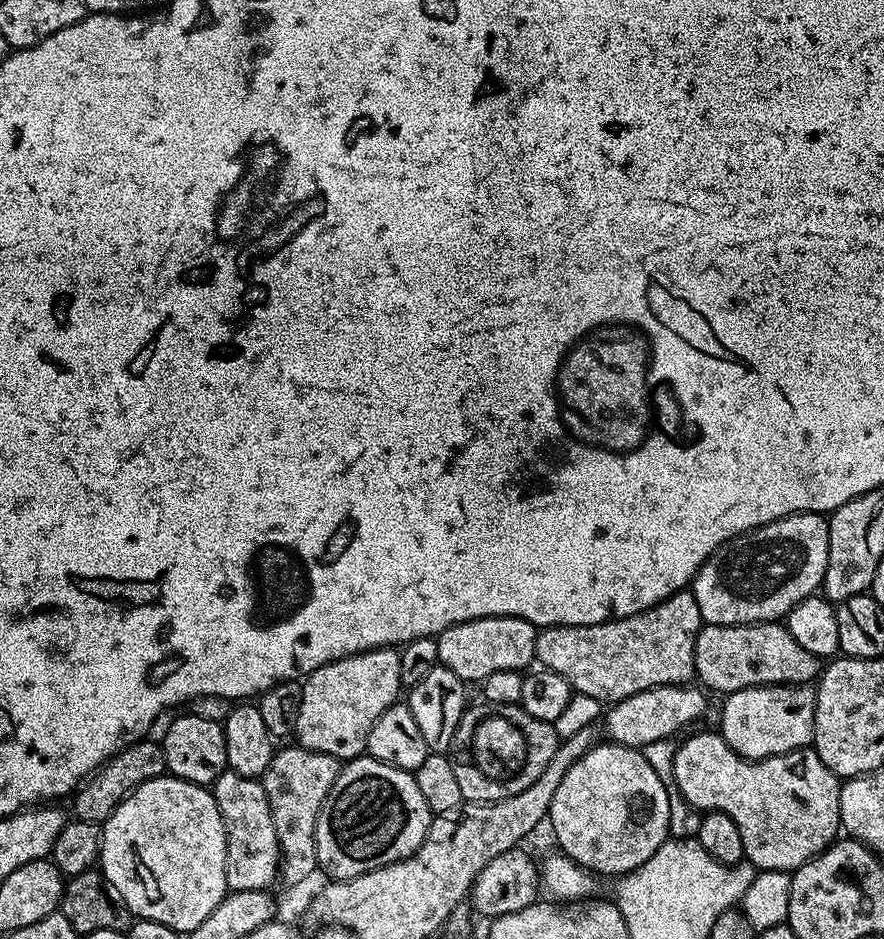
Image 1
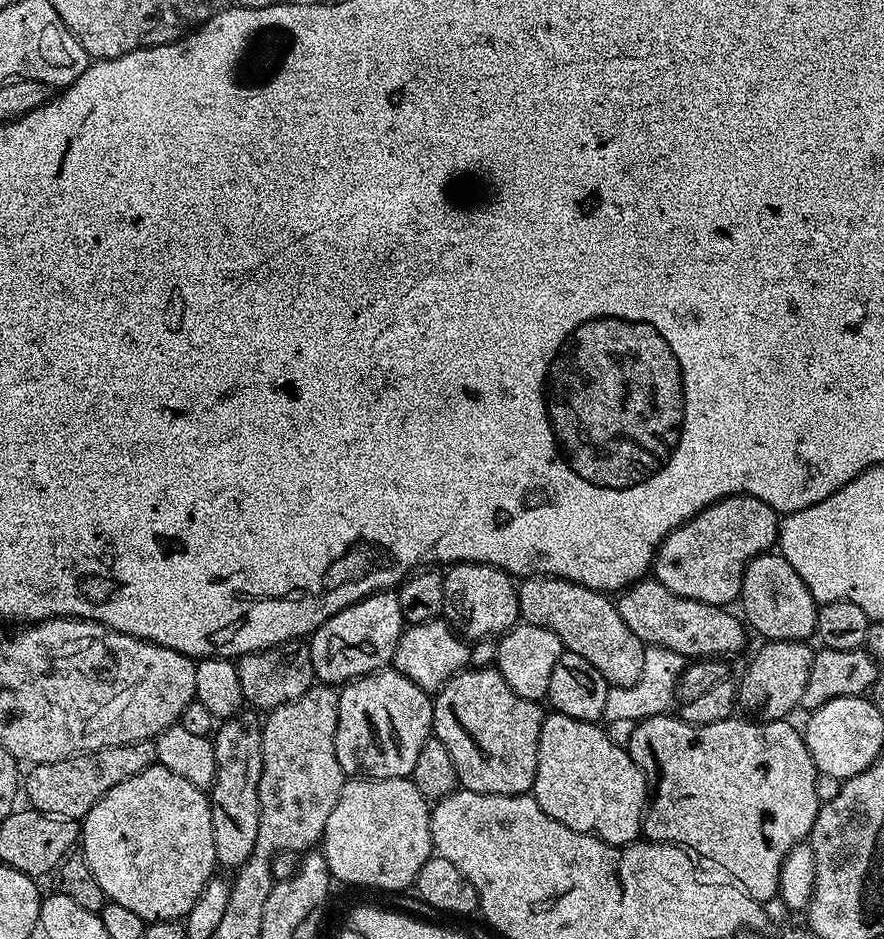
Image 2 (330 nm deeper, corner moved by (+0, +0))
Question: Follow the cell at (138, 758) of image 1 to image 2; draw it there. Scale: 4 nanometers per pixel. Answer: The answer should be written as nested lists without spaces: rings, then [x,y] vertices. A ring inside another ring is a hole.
[[[139,740],[133,744],[100,748],[97,752],[85,752],[75,756],[67,756],[54,762],[31,765],[23,777],[22,792],[25,797],[28,795],[27,803],[40,812],[45,812],[46,814],[62,814],[66,818],[80,820],[105,794],[110,790],[114,790],[114,786],[118,786],[118,782],[126,782],[126,778],[130,778],[134,774],[146,770],[150,765],[155,763],[156,746],[152,740]]]

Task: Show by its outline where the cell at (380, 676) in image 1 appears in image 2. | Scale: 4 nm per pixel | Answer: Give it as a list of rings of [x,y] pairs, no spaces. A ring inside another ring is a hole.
[[[392,590],[376,592],[373,596],[346,606],[346,610],[338,610],[338,614],[334,614],[323,626],[317,628],[307,641],[310,646],[310,662],[314,662],[317,681],[321,684],[343,686],[349,680],[389,667],[398,646],[398,638],[405,627],[400,597]]]

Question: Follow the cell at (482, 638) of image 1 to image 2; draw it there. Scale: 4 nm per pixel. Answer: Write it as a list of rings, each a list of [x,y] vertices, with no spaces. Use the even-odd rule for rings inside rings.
[[[486,563],[453,564],[444,572],[444,610],[442,616],[463,639],[469,642],[484,640],[487,636],[496,638],[507,632],[508,629],[516,627],[520,620],[520,593],[513,577],[500,568]]]

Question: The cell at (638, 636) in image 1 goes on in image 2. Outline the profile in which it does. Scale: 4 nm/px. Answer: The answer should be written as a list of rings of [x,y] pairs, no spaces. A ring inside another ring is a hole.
[[[529,576],[521,579],[518,584],[520,593],[520,620],[534,626],[546,626],[546,630],[554,630],[567,651],[578,654],[578,658],[586,658],[602,678],[613,688],[629,688],[642,678],[644,669],[645,644],[638,634],[622,622],[622,614],[618,614],[615,603],[605,593],[595,592],[592,588],[582,586],[573,580],[561,580],[559,576]]]

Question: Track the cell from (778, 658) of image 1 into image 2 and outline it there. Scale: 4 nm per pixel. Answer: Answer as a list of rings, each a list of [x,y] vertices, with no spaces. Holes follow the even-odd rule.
[[[645,578],[643,580],[637,580],[634,584],[629,584],[627,588],[623,589],[615,597],[614,600],[618,614],[622,614],[622,622],[626,622],[626,626],[630,626],[630,630],[634,630],[634,634],[638,634],[638,638],[645,646],[651,646],[653,648],[665,648],[666,650],[674,650],[674,654],[685,658],[691,658],[691,656],[728,656],[731,652],[740,652],[744,648],[744,628],[746,632],[746,624],[739,615],[736,616],[727,607],[719,604],[707,604],[706,602],[698,602],[697,600],[691,600],[690,598],[682,598],[678,594],[674,594],[661,580],[655,578]]]

